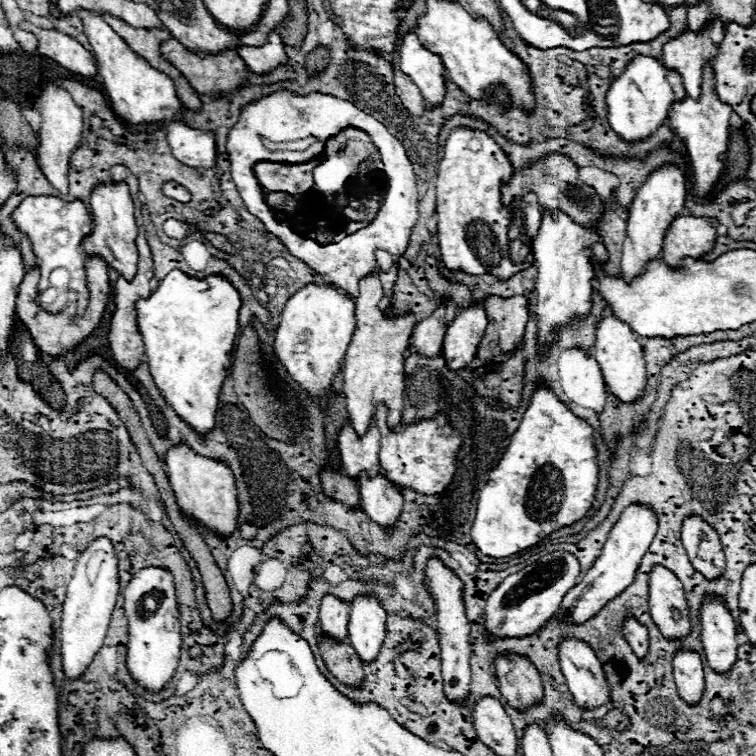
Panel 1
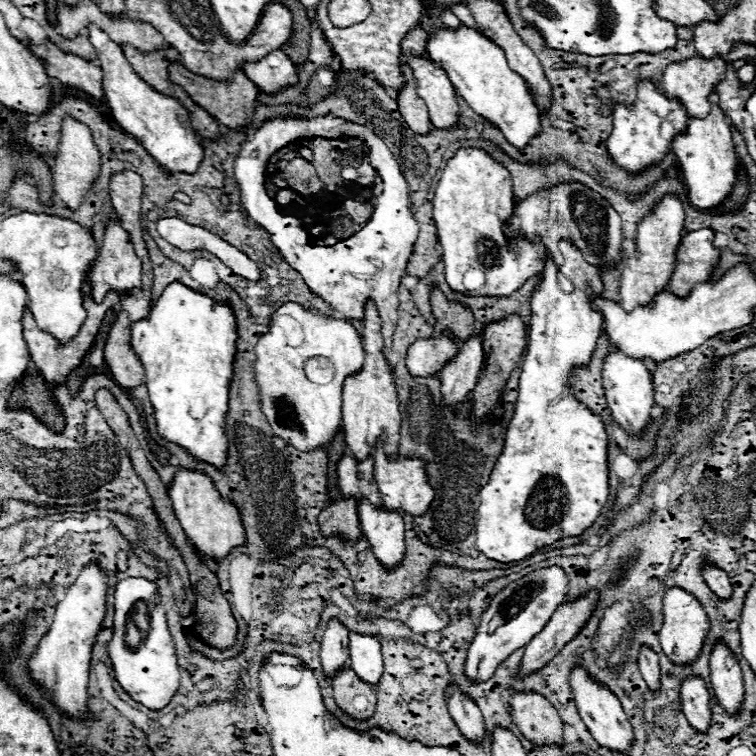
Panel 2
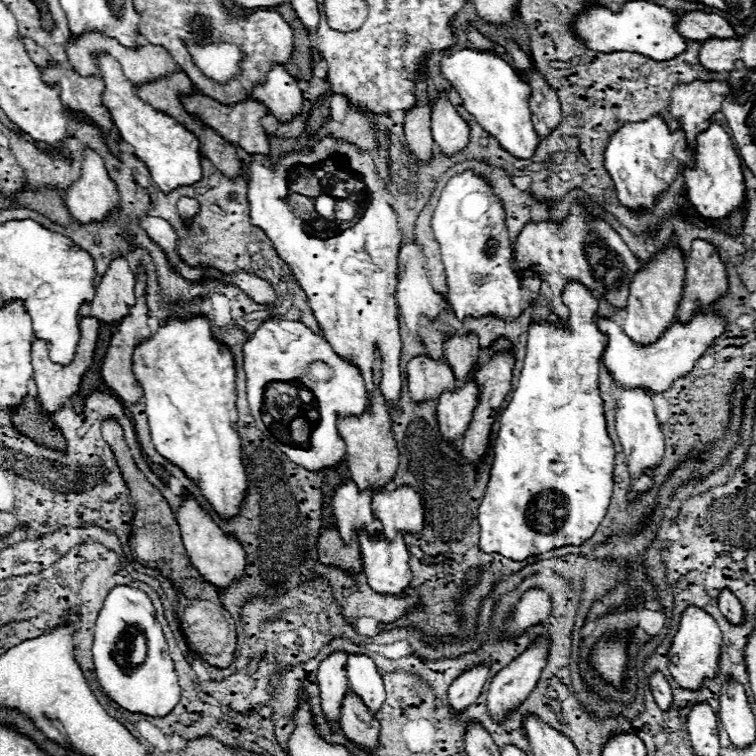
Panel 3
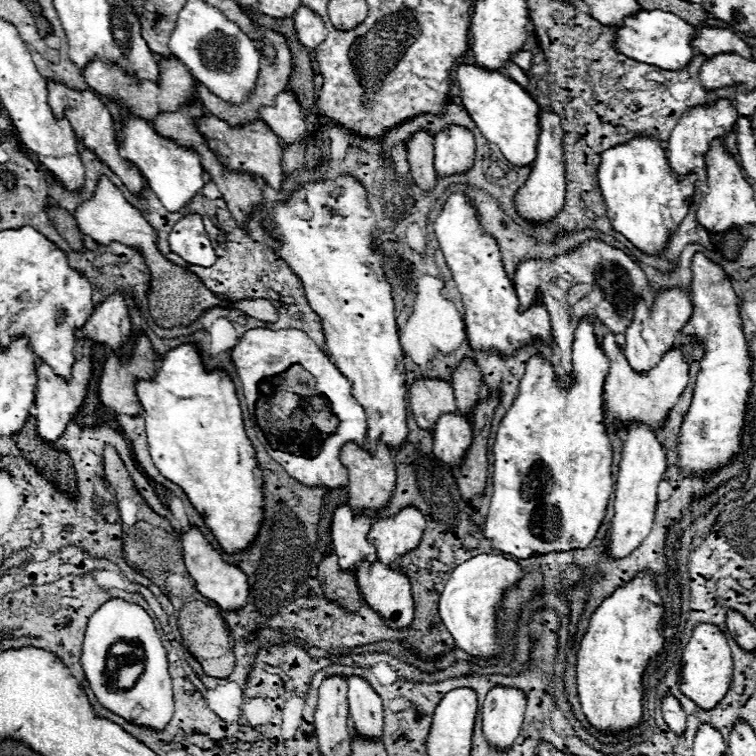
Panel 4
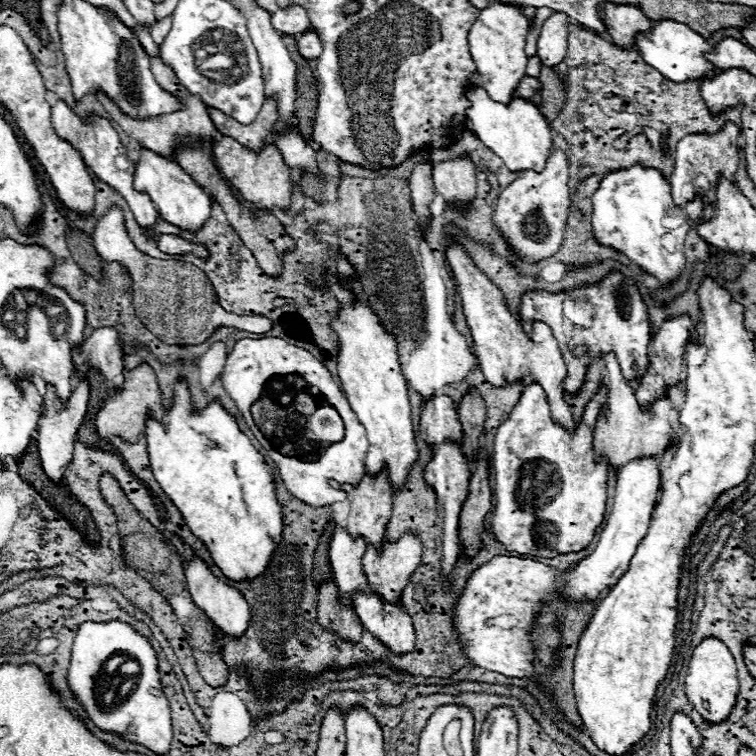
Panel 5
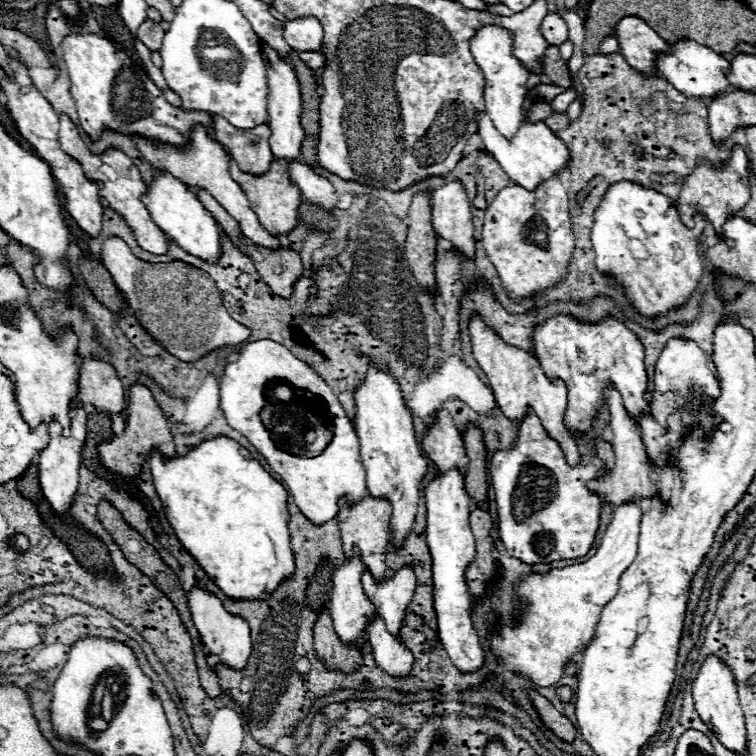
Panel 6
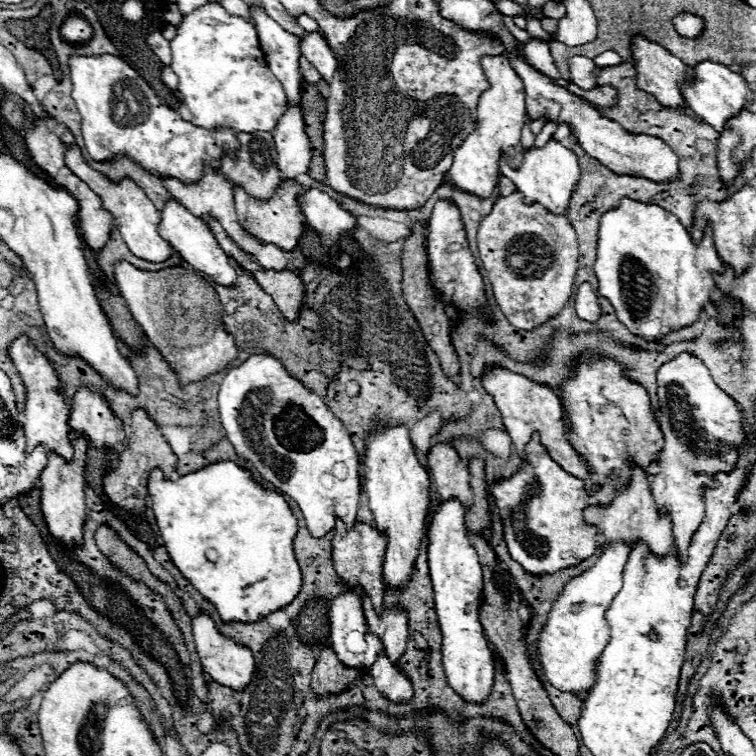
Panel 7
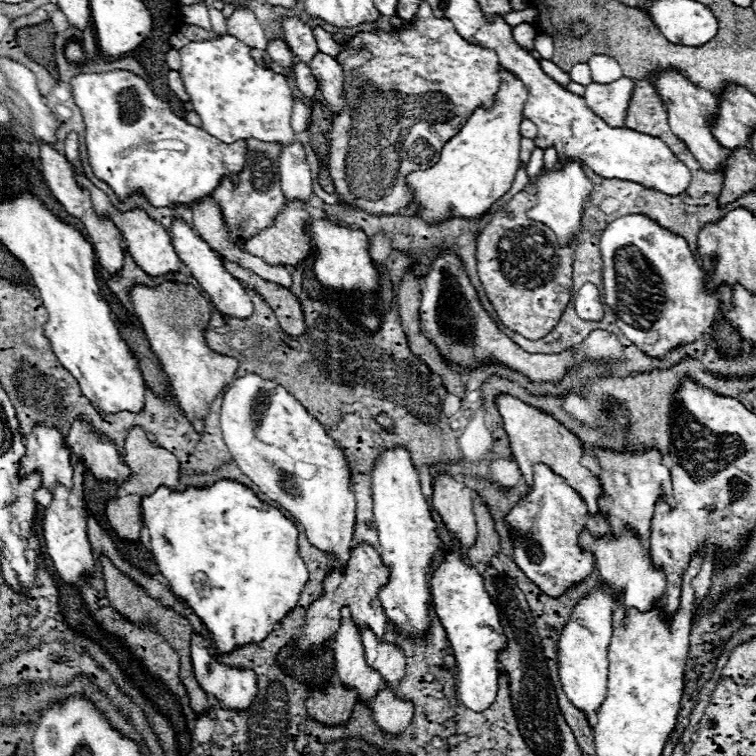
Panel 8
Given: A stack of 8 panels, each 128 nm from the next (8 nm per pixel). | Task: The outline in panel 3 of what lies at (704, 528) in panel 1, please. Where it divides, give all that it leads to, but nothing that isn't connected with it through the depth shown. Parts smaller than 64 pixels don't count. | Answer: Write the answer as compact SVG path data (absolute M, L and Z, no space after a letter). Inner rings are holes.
M722 590L720 592L718 608L726 616L726 620L730 620L732 624L740 624L744 620L744 610L742 610L738 598L730 590Z

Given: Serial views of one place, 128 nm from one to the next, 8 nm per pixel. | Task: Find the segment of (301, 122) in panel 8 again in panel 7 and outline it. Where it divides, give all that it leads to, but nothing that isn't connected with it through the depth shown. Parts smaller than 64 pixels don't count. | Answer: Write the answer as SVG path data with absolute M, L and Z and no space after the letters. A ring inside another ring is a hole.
M250 8L252 16L256 20L256 30L260 38L260 48L266 52L266 64L274 72L274 76L282 82L286 90L288 104L302 106L302 74L298 68L300 54L300 42L296 36L284 32L280 24L276 24L270 16L266 16L264 10Z

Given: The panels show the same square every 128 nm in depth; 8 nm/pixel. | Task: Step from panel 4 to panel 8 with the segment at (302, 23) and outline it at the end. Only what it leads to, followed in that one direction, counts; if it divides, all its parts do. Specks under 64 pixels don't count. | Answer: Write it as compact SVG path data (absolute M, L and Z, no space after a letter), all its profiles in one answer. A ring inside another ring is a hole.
M298 62L296 66L294 66L294 84L296 84L296 88L300 90L300 94L302 96L306 96L306 98L314 98L314 94L318 92L318 82L316 82L316 78L312 76L312 72L310 72L310 66L308 64L304 64L304 62Z

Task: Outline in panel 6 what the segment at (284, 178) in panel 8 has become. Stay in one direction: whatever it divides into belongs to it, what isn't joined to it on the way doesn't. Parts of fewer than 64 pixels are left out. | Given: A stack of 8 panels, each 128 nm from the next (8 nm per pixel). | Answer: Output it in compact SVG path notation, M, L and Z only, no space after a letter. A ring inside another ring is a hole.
M262 44L262 58L268 68L268 78L270 78L270 92L268 92L268 126L272 130L270 136L270 148L274 158L282 158L286 162L290 160L300 160L302 158L302 140L304 140L304 128L300 124L302 120L302 98L300 98L300 84L296 80L296 74L290 64L284 64L278 54Z

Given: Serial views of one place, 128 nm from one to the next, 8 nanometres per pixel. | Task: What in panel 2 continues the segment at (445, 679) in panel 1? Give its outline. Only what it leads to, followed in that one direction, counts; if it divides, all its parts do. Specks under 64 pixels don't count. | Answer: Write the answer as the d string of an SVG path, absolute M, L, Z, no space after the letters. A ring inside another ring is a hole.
M448 686L446 694L452 696L448 700L448 708L450 708L450 716L458 724L462 736L466 736L466 740L474 740L474 744L482 744L486 740L488 732L486 732L486 724L480 714L480 708L468 696L464 696L458 688Z

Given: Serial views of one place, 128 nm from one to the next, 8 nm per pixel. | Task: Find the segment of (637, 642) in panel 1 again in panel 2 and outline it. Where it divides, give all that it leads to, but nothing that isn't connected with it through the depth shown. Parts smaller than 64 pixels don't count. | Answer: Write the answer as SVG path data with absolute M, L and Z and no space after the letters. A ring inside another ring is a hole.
M642 648L640 654L638 654L638 666L640 666L642 678L646 680L648 688L652 692L658 692L658 688L660 688L660 664L658 664L658 656L650 648Z

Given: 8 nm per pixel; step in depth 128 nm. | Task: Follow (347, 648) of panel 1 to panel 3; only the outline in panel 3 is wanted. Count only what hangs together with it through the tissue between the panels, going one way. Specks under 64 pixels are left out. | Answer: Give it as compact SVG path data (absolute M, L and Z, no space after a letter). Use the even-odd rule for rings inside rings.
M354 694L344 696L340 726L342 734L368 754L372 754L378 748L378 734L380 734L378 720L368 712L368 708L360 702L358 696Z

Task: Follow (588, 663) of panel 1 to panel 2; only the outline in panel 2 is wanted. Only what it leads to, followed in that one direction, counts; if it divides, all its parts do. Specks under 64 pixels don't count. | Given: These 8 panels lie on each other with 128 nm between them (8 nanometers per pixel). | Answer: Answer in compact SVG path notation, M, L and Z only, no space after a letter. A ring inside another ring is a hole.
M576 666L576 670L570 676L570 684L574 690L574 698L576 698L576 706L578 712L584 720L584 724L588 726L592 738L598 742L598 746L604 746L612 752L622 752L628 754L634 742L634 730L626 718L626 714L622 712L622 706L618 702L618 698L606 688L606 686L598 686L596 682L592 682L586 672L582 670L582 666Z

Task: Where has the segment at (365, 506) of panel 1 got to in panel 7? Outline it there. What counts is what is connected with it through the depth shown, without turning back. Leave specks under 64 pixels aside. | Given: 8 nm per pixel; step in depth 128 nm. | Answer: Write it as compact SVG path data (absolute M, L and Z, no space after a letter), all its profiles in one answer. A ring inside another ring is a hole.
M380 652L376 664L370 670L372 682L374 686L382 692L384 698L388 698L390 702L402 704L402 702L410 702L414 692L412 692L412 684L410 680L396 668L396 664L392 664L384 652Z

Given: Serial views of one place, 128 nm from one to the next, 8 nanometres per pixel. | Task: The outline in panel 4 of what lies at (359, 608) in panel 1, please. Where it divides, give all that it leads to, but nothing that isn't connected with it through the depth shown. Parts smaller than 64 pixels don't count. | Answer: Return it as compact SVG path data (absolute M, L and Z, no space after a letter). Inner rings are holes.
M358 676L348 680L348 710L358 736L366 736L366 740L382 738L382 700L368 682Z

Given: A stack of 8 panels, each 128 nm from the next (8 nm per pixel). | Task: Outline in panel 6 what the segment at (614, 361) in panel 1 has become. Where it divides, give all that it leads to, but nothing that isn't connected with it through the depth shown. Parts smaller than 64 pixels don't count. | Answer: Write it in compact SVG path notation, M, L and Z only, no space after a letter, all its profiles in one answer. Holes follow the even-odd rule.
M634 502L616 508L598 552L588 562L548 574L532 574L520 582L516 594L528 600L524 618L518 626L510 624L502 630L502 636L492 640L494 654L500 654L510 670L526 676L536 686L552 686L564 676L566 664L590 646L596 638L602 608L618 592L620 576L636 556L640 518L642 510Z

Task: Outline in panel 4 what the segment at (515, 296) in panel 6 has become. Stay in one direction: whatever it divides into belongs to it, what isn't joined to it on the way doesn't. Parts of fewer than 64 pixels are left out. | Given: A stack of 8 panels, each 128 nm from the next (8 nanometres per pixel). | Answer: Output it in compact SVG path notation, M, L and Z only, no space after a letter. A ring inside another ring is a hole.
M546 110L540 112L540 146L538 146L538 158L532 162L532 172L524 186L516 192L514 204L520 218L524 218L530 224L546 224L552 218L556 218L564 206L566 200L566 168L564 168L564 152L562 152L562 128L560 118Z

